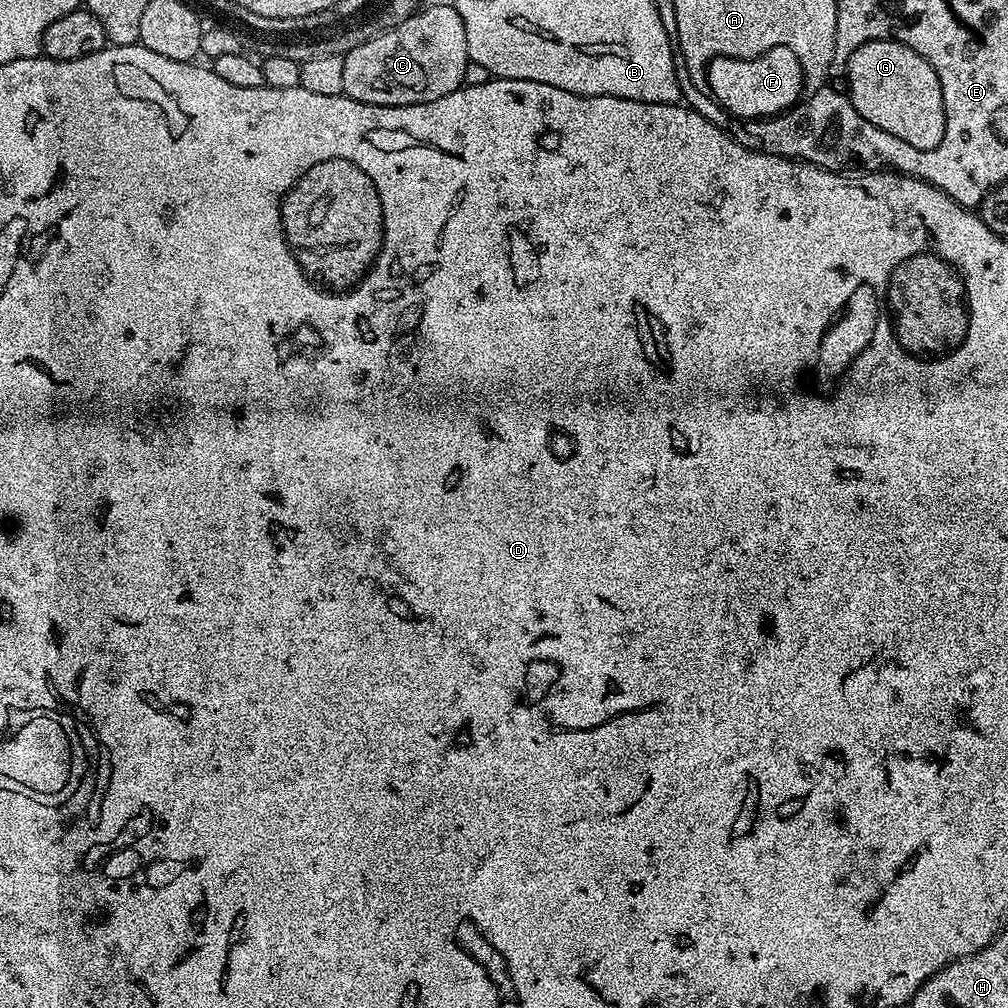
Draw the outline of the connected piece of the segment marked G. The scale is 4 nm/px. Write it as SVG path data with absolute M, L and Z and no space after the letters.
M872 39L854 50L845 68L845 77L850 94L848 102L853 111L871 125L878 126L884 133L892 134L918 150L934 149L942 142L946 118L941 82L933 64L926 62L917 51L897 40Z

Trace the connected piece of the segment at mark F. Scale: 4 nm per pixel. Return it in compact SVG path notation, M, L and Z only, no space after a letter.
M783 44L768 45L768 48L751 55L732 55L728 52L712 53L701 64L706 74L709 93L724 109L740 118L770 118L772 114L792 105L804 86L804 74L794 50Z

